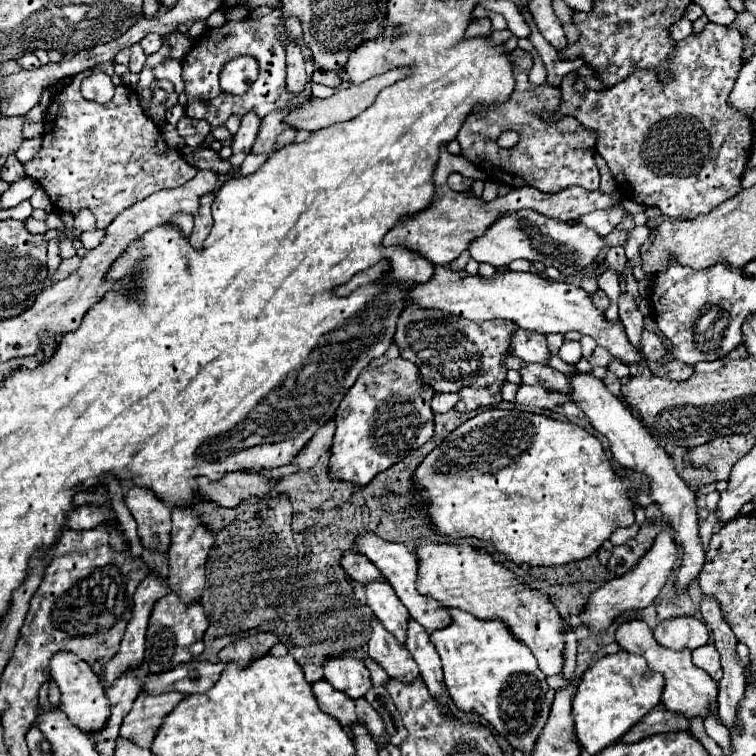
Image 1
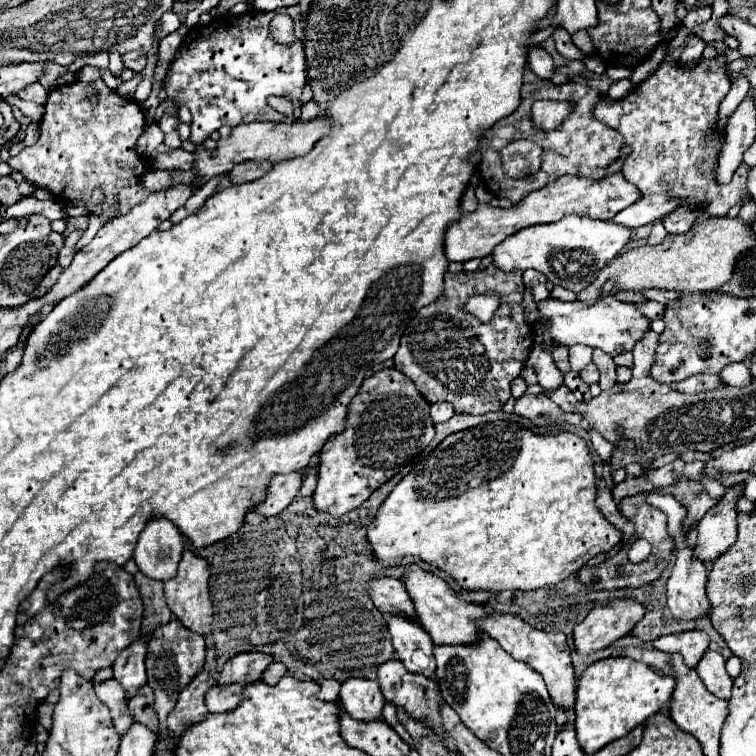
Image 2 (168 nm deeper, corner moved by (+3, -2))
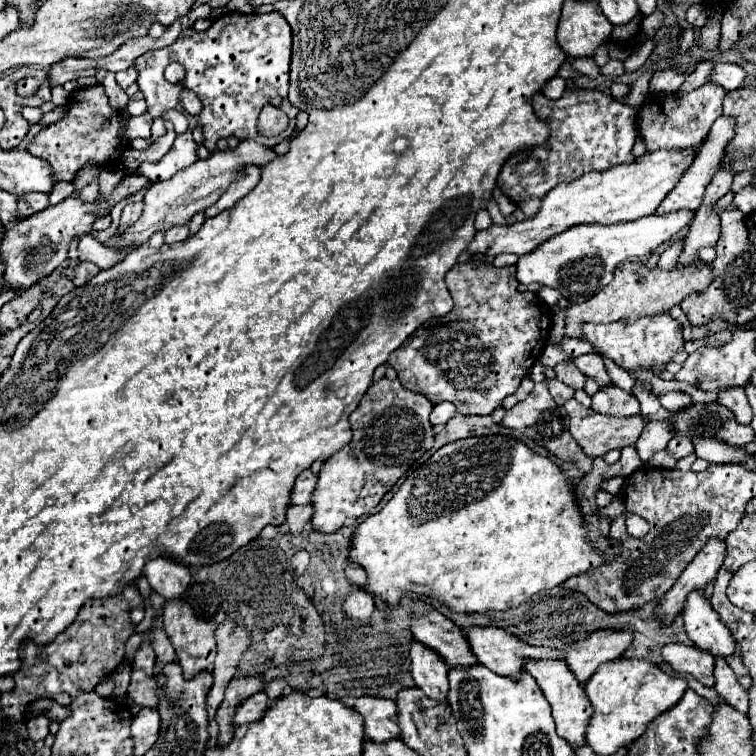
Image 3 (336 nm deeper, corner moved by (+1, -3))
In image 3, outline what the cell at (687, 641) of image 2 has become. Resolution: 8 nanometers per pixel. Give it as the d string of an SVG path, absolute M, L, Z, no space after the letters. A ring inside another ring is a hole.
M665 644L663 646L663 660L669 662L677 672L685 672L695 676L703 686L713 686L713 664L715 656L711 652L705 652L697 646L685 646L685 644Z

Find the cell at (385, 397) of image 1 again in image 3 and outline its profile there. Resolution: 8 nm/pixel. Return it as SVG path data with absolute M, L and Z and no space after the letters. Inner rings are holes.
M397 380L373 382L369 386L349 418L353 440L331 456L319 472L319 482L311 498L315 508L311 522L315 530L335 532L349 518L357 520L377 506L383 494L395 486L409 466L433 446L435 438L429 422L431 408L433 404L425 396L403 388Z

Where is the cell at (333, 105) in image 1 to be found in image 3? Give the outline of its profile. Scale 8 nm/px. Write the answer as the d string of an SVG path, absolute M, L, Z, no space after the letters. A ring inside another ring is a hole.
M249 138L239 140L239 144L235 148L227 148L223 152L219 152L219 150L211 152L209 158L197 160L189 168L179 170L171 180L155 182L145 194L145 210L141 214L141 220L135 226L127 228L121 238L117 234L111 236L105 242L105 246L117 248L117 246L127 246L127 244L143 244L157 230L169 230L175 224L185 224L187 220L193 218L195 212L205 210L211 204L215 204L219 200L219 196L225 192L225 188L235 180L235 176L241 168L245 168L245 166L265 166L275 158L277 158L277 152L273 148L257 144L255 140L249 140Z

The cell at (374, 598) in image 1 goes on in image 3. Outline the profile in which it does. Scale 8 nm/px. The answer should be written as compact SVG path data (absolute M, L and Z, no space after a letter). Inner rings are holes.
M411 642L411 674L415 684L433 700L447 700L449 680L447 680L447 664L433 650L425 648L421 642Z

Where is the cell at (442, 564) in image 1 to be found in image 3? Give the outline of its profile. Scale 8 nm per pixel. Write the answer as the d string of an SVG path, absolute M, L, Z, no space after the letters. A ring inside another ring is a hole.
M531 658L531 660L523 660L525 668L531 672L531 676L537 680L539 688L543 690L547 702L553 708L553 718L557 724L557 734L561 738L565 738L571 746L581 746L585 744L585 726L593 714L593 708L583 692L583 684L569 672L569 666L565 664L565 660L557 660L557 658Z

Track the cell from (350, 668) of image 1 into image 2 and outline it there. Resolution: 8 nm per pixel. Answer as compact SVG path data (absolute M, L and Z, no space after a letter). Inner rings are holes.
M347 679L341 685L339 701L343 709L357 721L379 721L385 705L381 685L369 679Z

